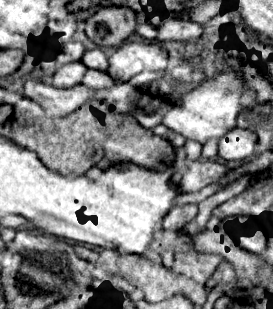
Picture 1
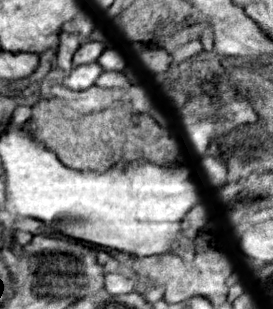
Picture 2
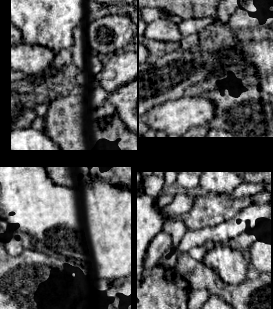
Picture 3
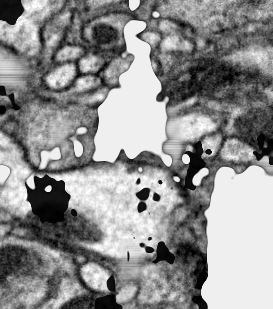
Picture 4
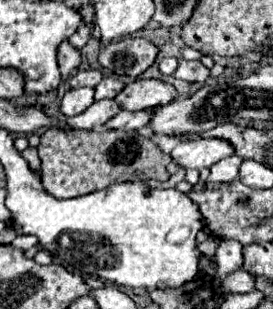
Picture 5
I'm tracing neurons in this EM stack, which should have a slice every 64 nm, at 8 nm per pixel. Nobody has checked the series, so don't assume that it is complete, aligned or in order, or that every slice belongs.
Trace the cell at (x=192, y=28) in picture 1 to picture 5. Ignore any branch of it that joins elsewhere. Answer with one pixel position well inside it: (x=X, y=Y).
(x=192, y=72)

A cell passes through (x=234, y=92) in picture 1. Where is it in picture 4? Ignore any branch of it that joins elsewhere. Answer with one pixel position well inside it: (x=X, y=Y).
(x=189, y=128)

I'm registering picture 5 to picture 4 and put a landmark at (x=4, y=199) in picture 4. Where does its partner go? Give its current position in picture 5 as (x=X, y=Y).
(x=21, y=225)

